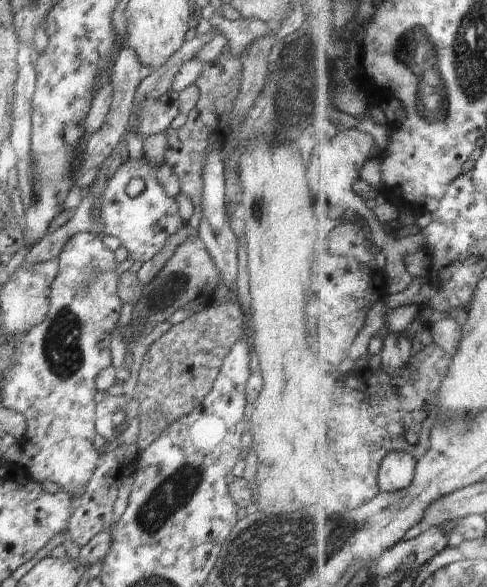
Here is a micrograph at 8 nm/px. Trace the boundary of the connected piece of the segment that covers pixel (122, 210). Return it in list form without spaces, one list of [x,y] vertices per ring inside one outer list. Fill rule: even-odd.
[[[145,157],[138,161],[128,160],[122,164],[109,179],[107,188],[102,194],[101,215],[105,231],[110,236],[118,237],[122,246],[128,251],[128,257],[134,261],[148,261],[164,246],[165,241],[183,226],[184,214],[179,199],[168,197],[156,178],[156,168],[151,167]],[[140,177],[145,181],[145,189],[137,197],[126,194],[126,184],[130,179]]]

